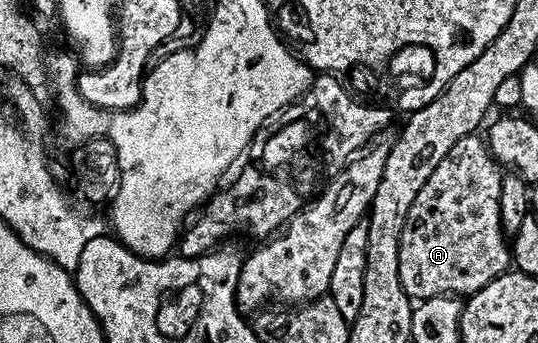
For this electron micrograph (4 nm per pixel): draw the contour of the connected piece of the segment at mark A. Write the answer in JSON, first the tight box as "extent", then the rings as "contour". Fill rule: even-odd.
{"extent":[400,133,512,300],"contour":[[[477,133],[456,140],[448,156],[436,164],[436,172],[428,176],[412,208],[408,208],[408,220],[400,236],[400,284],[411,300],[435,298],[441,294],[469,296],[511,269],[512,246],[500,220],[503,173],[503,167],[490,155],[485,137]]]}

